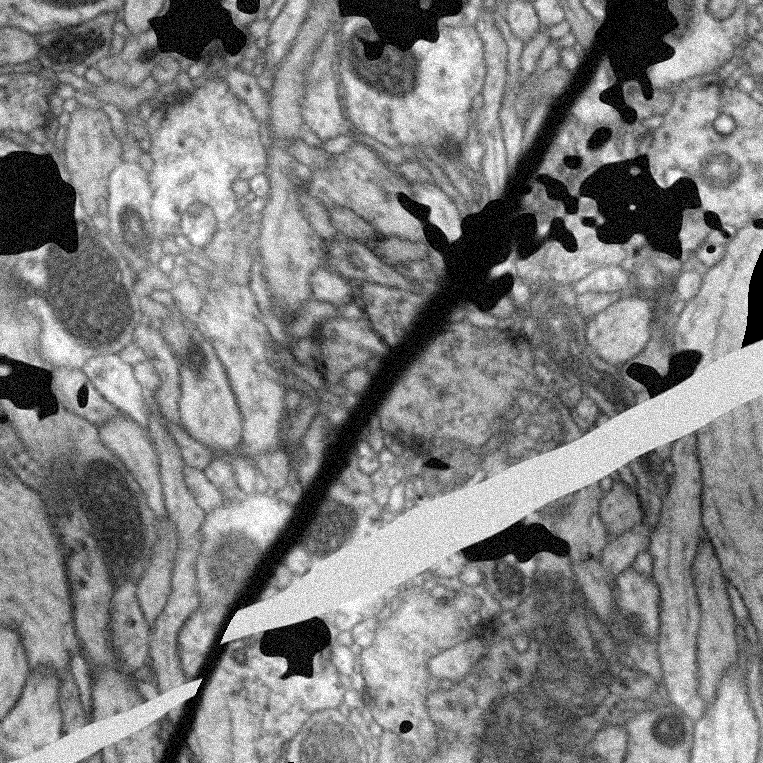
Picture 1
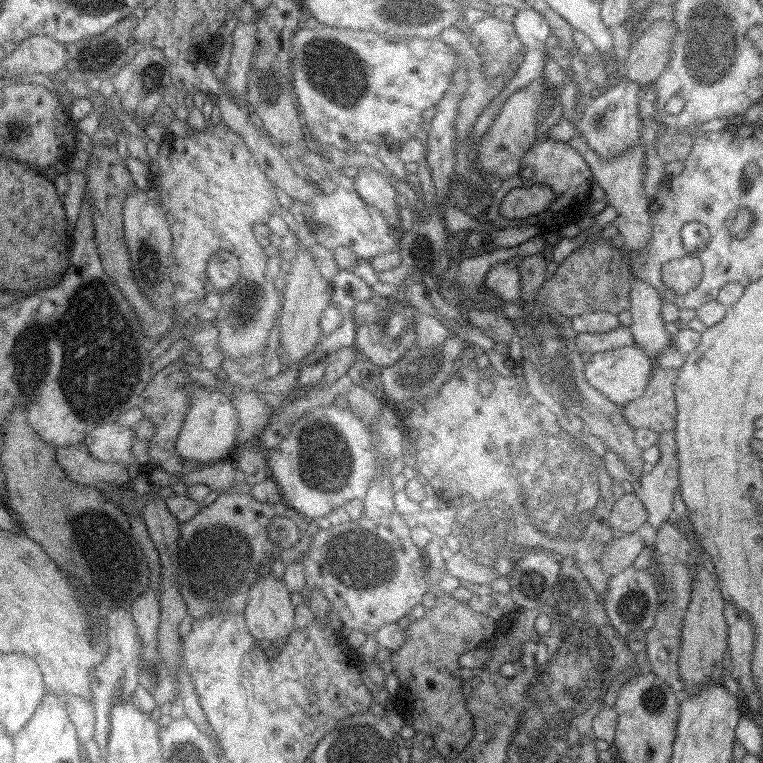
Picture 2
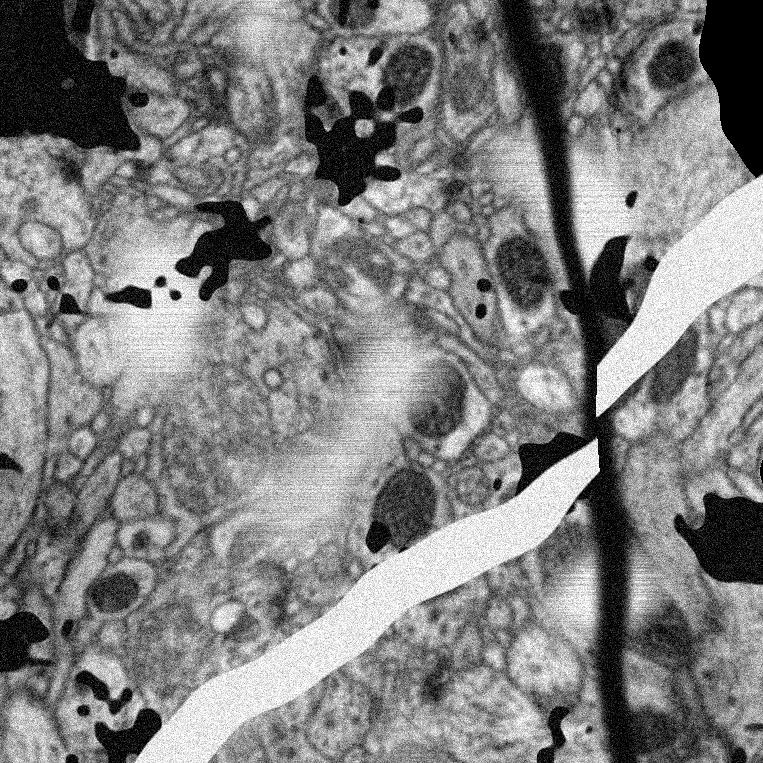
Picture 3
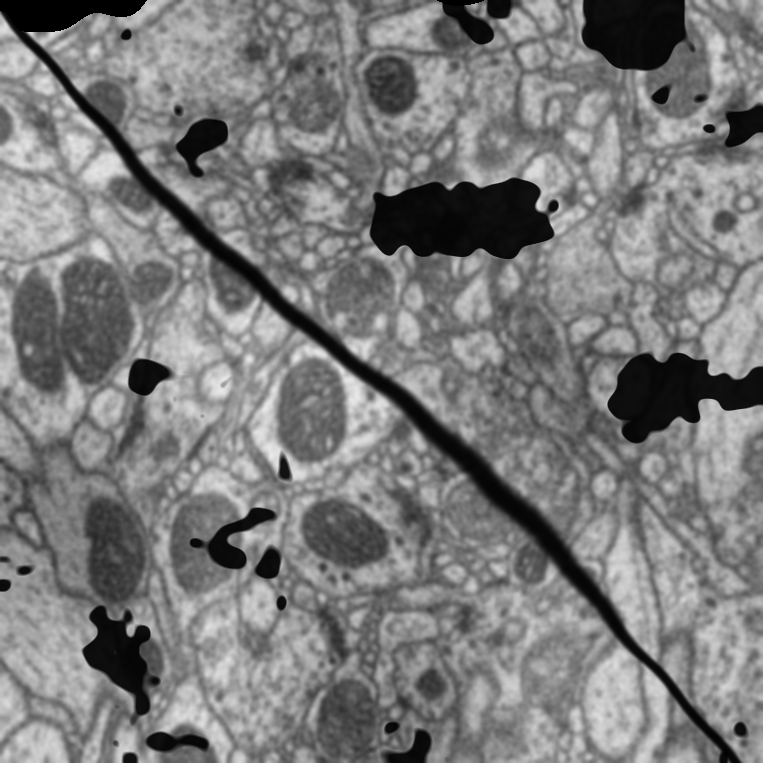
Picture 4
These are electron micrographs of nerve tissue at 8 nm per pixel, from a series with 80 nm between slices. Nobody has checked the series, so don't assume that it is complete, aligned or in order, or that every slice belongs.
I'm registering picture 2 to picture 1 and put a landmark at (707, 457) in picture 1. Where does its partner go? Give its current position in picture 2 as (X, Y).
(690, 441)

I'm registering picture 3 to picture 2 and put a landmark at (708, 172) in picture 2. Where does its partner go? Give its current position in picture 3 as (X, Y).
(20, 156)

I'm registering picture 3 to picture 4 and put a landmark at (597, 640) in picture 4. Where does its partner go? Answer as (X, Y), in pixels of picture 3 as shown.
(130, 632)

